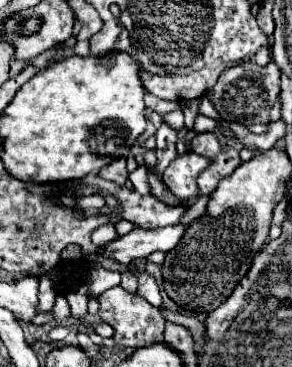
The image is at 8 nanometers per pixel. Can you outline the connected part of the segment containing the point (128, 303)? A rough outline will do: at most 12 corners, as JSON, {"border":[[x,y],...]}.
{"border":[[121,286],[99,298],[117,346],[163,340],[159,308]]}

